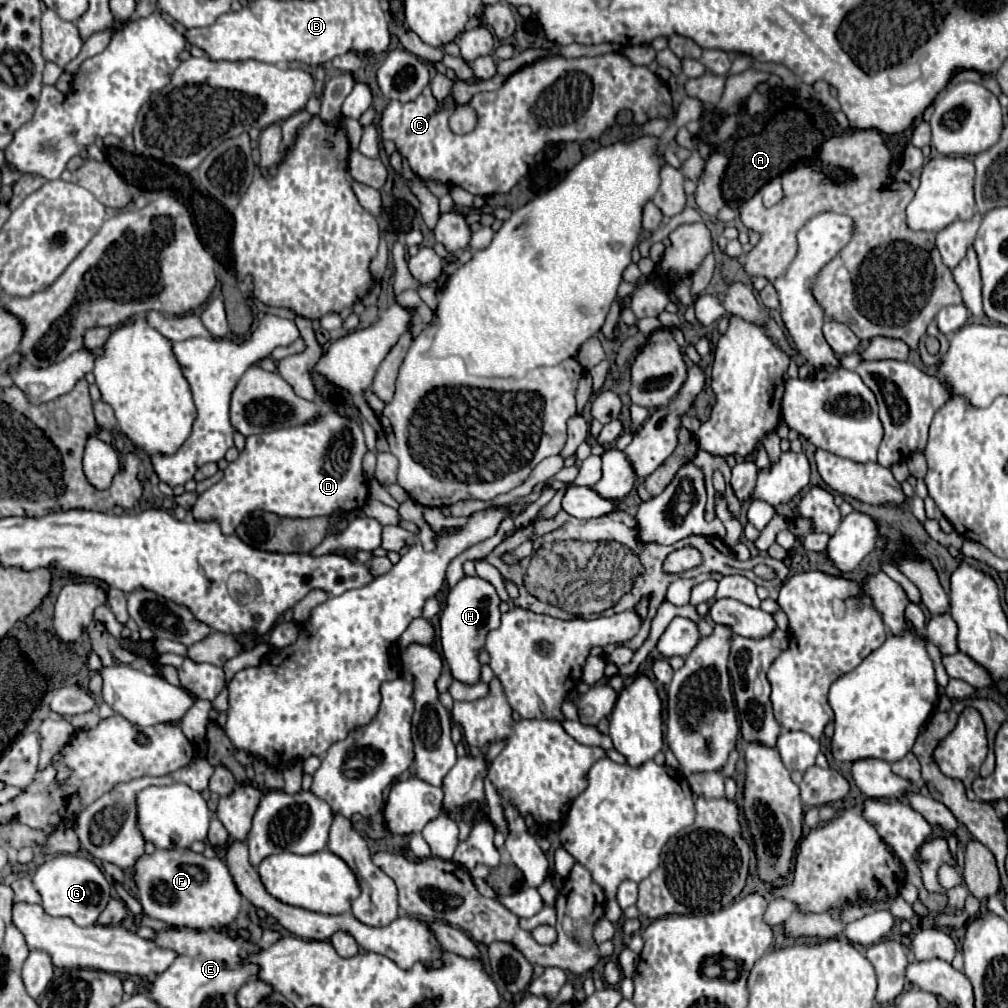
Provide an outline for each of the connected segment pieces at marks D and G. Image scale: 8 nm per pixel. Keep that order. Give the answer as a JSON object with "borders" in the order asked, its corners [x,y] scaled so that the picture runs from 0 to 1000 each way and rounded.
{"borders":[[[[317,410],[313,418],[286,424],[286,426],[272,426],[270,430],[258,430],[244,434],[244,441],[238,447],[236,455],[230,457],[222,465],[222,473],[212,479],[206,487],[198,491],[194,497],[190,511],[194,517],[214,517],[220,529],[230,531],[232,525],[238,521],[240,513],[250,507],[268,507],[278,513],[315,513],[327,511],[331,507],[353,507],[359,505],[365,497],[365,483],[359,467],[359,453],[363,449],[361,430],[351,416],[337,414],[335,410]]],[[[56,848],[54,852],[40,858],[32,870],[34,882],[42,890],[42,902],[52,910],[67,910],[75,918],[93,918],[97,908],[109,894],[109,876],[101,864],[87,852],[75,848]]]]}

